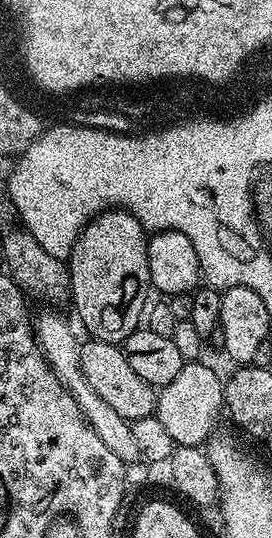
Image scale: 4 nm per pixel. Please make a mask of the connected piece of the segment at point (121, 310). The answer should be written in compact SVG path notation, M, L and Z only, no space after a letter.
M111 209L109 211L103 211L102 214L95 217L95 219L90 220L89 223L83 227L80 234L78 234L77 241L74 242L74 248L70 251L70 257L68 260L68 266L70 268L70 299L72 304L74 303L74 311L78 314L78 319L80 322L86 326L87 336L99 339L105 343L116 343L119 345L125 344L126 338L136 330L139 330L141 321L144 319L144 312L147 310L148 302L146 303L146 298L152 295L152 288L150 285L150 274L148 273L148 249L146 244L148 242L148 232L145 227L142 226L136 217L132 217L128 211L123 211L121 209Z

